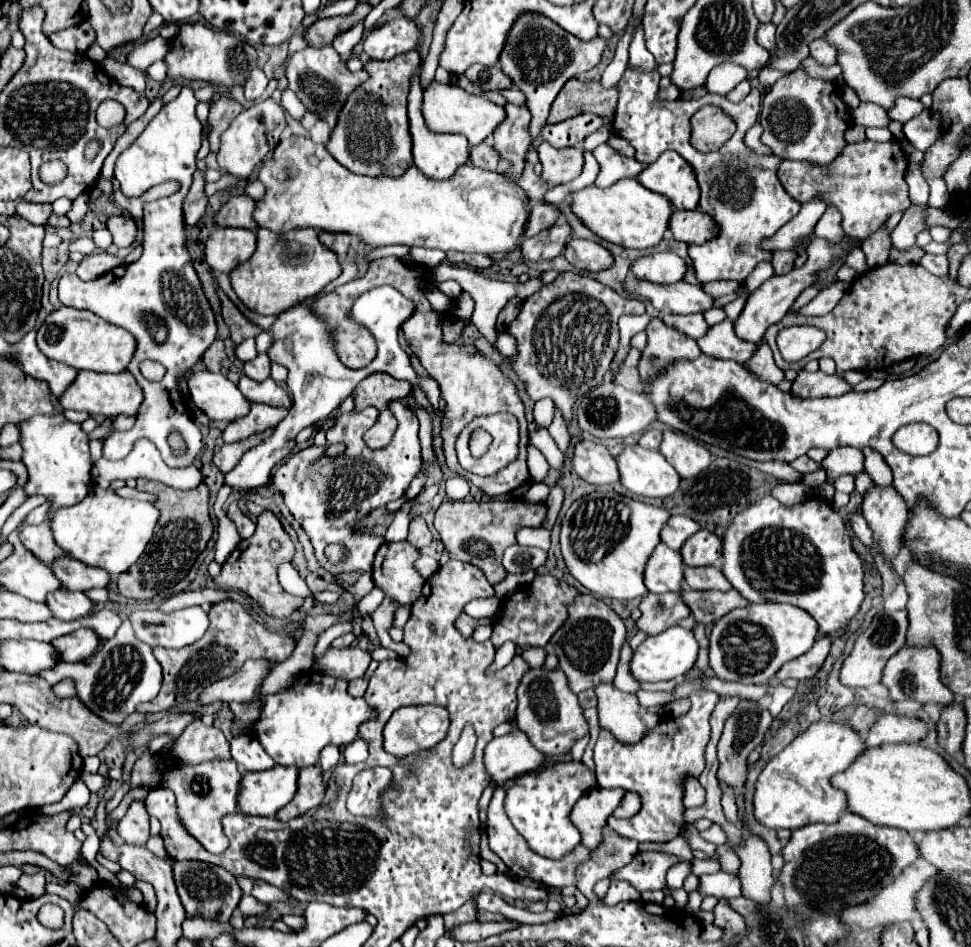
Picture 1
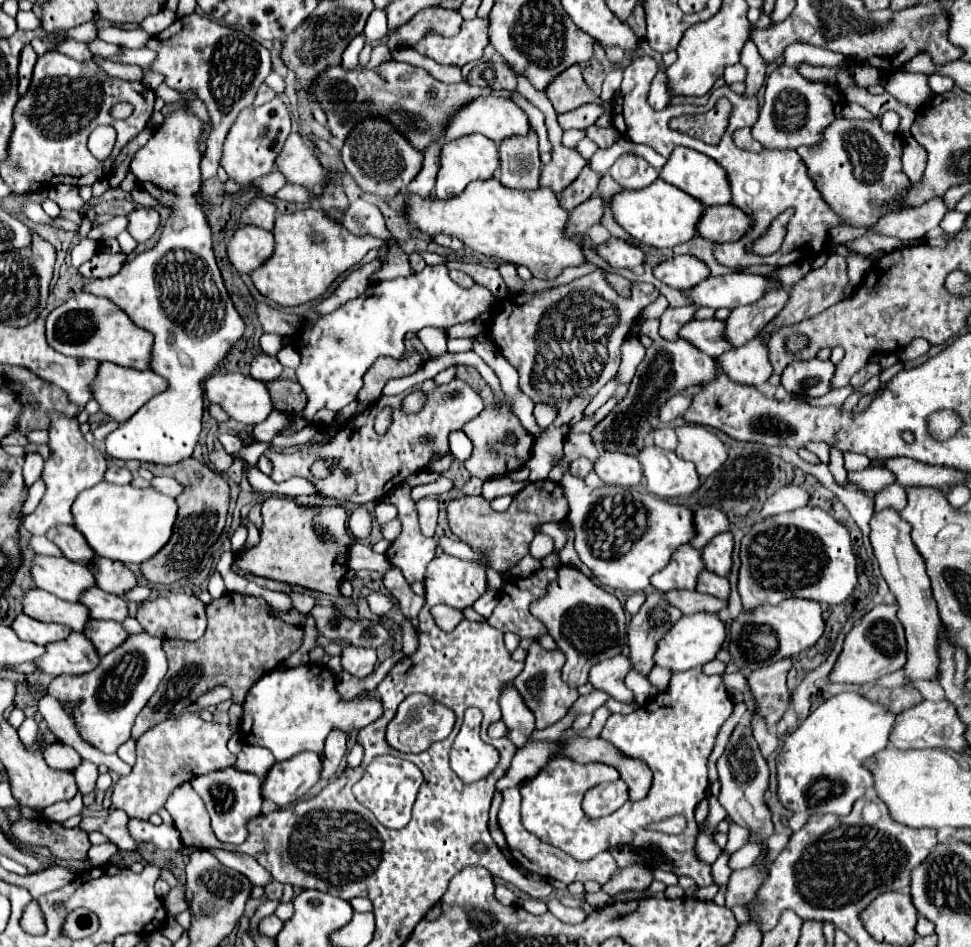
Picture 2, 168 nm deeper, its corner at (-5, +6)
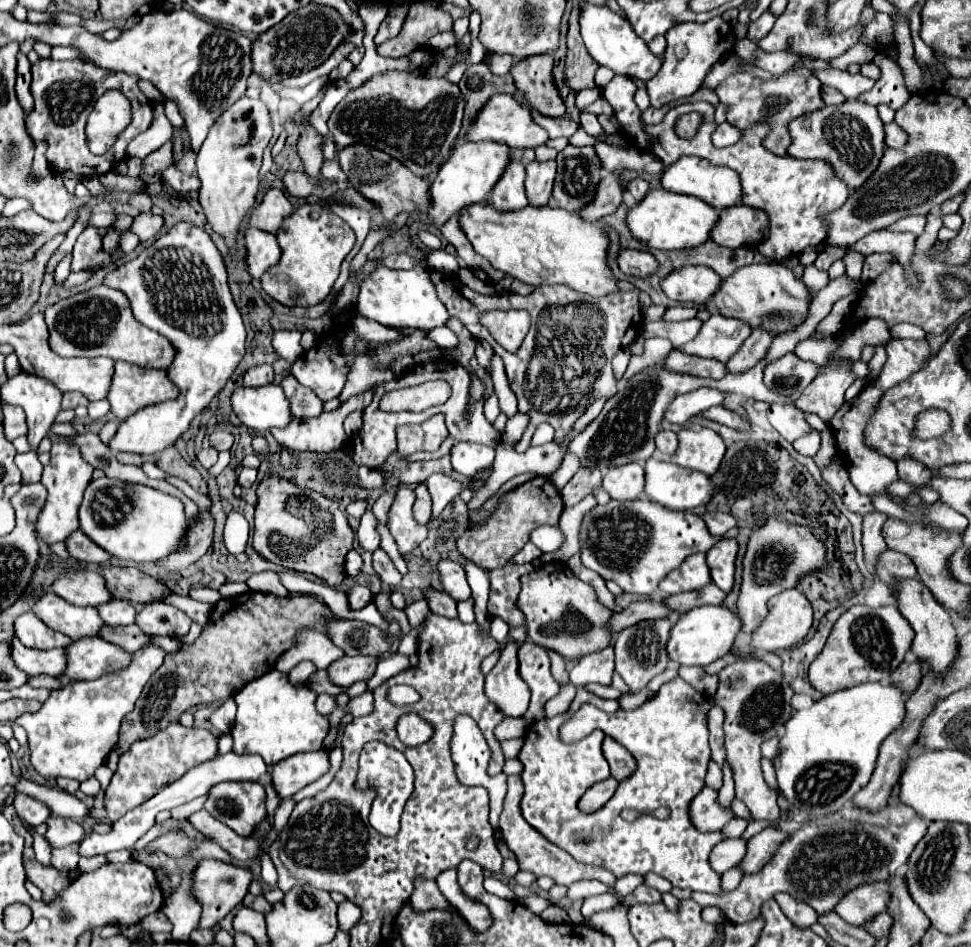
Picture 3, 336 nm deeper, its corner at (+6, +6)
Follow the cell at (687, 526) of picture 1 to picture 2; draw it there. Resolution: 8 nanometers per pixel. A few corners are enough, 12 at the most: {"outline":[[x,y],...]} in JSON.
{"outline":[[714,507],[698,509],[692,539],[696,549],[718,533],[730,531],[726,513]]}

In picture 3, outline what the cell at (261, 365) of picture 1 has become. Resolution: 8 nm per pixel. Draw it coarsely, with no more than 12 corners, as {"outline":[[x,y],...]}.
{"outline":[[255,365],[245,373],[247,387],[273,383],[271,365]]}

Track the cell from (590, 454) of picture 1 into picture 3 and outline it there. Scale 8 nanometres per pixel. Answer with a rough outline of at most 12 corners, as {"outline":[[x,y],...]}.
{"outline":[[639,463],[609,467],[603,489],[621,501],[643,493]]}

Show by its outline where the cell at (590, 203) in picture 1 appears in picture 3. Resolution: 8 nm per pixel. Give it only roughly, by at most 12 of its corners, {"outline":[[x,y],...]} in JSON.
{"outline":[[649,189],[625,217],[651,249],[709,239],[719,217],[705,201]]}

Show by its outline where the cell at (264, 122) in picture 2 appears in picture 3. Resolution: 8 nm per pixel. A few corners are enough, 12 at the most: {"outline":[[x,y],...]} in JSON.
{"outline":[[241,97],[197,153],[199,203],[233,239],[273,127]]}

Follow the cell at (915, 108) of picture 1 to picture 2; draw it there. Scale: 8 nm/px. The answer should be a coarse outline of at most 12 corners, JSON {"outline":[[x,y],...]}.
{"outline":[[892,71],[884,89],[912,109],[932,99],[928,75]]}

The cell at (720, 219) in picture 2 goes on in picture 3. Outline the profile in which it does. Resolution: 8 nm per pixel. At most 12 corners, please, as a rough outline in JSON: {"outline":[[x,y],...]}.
{"outline":[[747,205],[721,211],[711,239],[753,247],[767,233],[767,215]]}

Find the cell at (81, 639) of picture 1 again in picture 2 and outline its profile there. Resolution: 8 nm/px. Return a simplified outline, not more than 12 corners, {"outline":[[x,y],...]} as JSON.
{"outline":[[90,621],[86,637],[100,655],[114,651],[130,633],[116,621]]}

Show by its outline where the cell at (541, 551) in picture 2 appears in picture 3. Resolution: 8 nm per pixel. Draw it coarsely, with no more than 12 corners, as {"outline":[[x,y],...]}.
{"outline":[[539,527],[531,543],[543,553],[561,547],[563,535],[557,527]]}

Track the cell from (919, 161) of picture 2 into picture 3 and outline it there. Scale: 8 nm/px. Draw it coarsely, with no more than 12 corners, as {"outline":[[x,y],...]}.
{"outline":[[897,123],[885,125],[887,147],[903,149],[907,133]]}

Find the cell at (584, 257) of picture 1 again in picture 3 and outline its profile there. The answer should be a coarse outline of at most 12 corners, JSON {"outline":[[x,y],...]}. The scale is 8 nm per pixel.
{"outline":[[621,249],[617,265],[625,275],[649,277],[657,259],[647,251]]}

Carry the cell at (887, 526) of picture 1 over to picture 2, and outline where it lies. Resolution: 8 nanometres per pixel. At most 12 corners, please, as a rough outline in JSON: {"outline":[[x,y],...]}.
{"outline":[[896,511],[870,541],[906,629],[906,677],[938,677],[938,617],[924,557]]}

